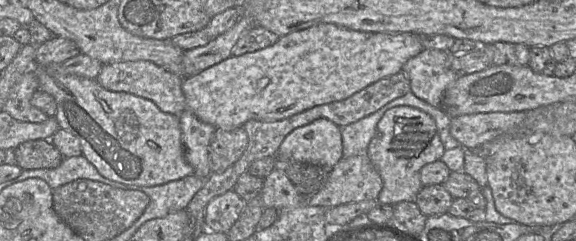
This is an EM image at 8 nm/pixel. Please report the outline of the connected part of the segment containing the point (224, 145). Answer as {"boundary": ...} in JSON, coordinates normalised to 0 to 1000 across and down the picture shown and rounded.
{"boundary":[[[422,527],[405,539],[375,535],[365,602],[368,718],[384,718],[406,680],[431,606],[431,560]]]}

